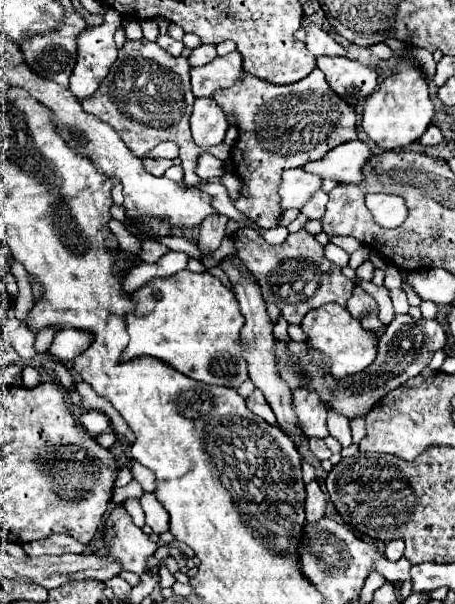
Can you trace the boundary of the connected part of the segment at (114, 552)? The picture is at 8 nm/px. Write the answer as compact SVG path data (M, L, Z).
M124 506L114 508L106 518L106 524L114 524L116 532L110 546L110 556L114 556L124 566L124 570L142 574L146 568L146 558L152 556L158 546L152 540L148 540L142 528L134 526Z

